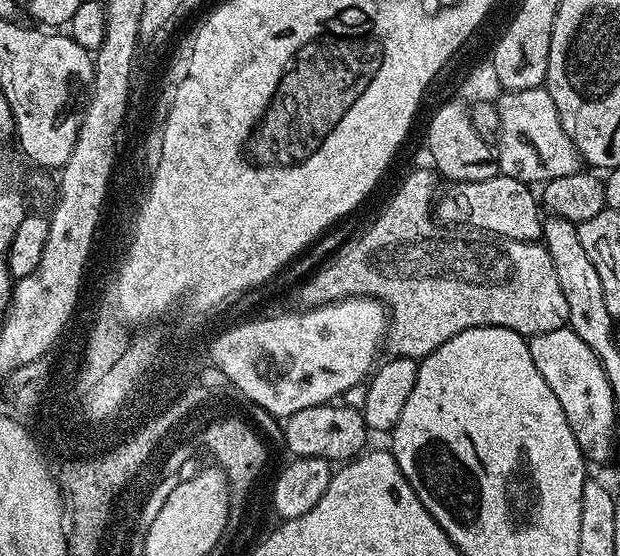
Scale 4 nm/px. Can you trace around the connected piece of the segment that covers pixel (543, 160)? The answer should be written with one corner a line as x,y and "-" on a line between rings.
546,86
508,91
500,96
497,99
500,113
500,133
497,142
500,175
508,175
528,185
542,185
550,179
569,177
581,170
579,151
565,133
561,117
557,117
557,105
553,105
553,97
549,97

